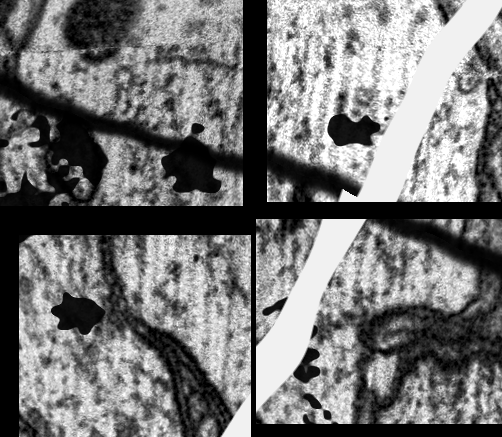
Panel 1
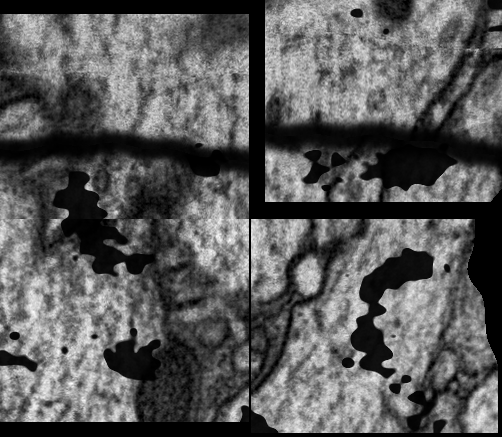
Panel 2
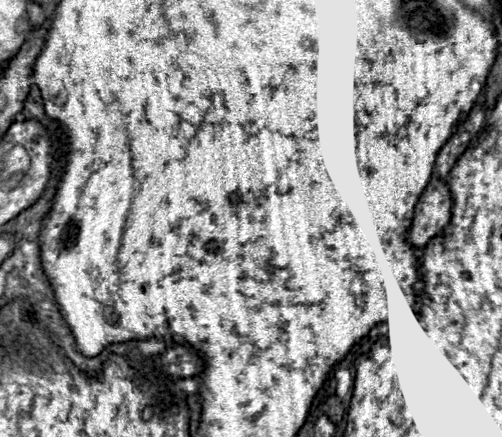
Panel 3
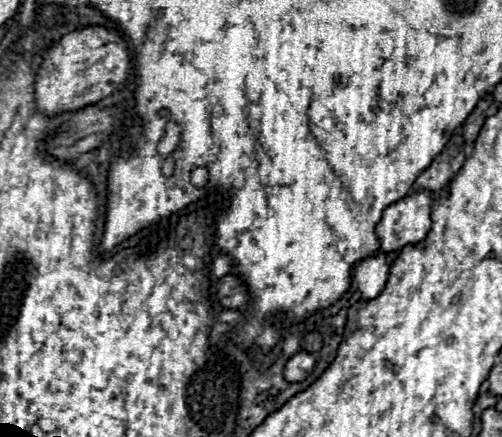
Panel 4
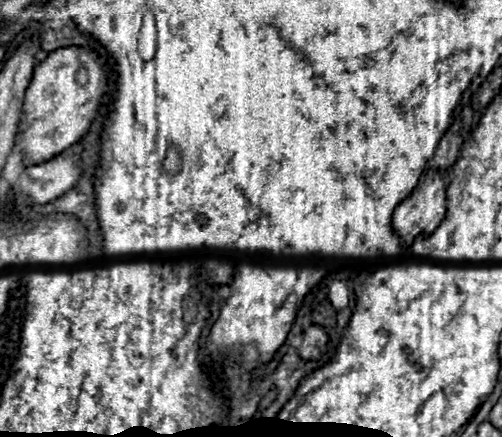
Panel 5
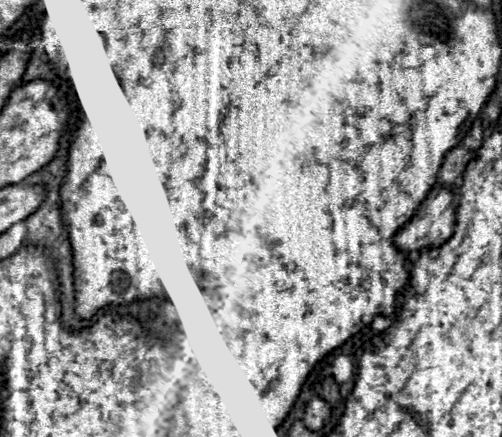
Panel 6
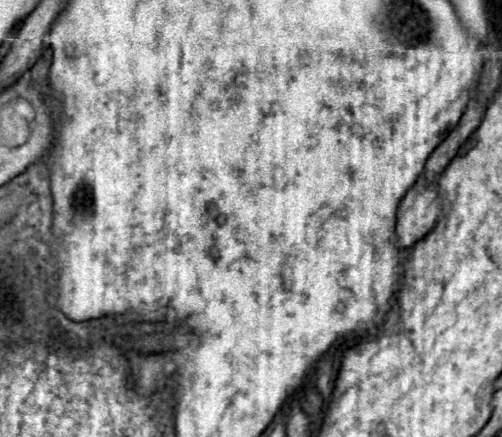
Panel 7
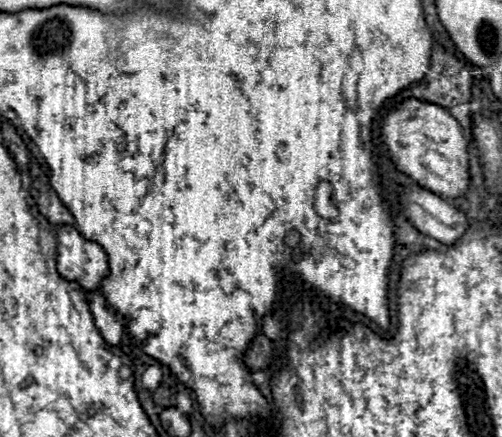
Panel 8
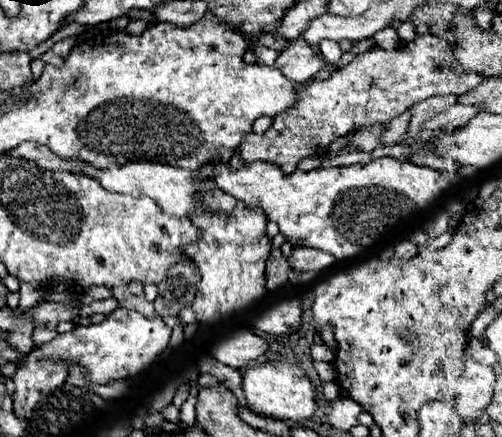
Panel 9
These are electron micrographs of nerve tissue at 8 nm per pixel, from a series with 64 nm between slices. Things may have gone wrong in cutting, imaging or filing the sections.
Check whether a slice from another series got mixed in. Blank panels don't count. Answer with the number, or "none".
9

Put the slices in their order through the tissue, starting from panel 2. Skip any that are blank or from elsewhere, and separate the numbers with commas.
2, 4, 8, 5, 6, 3, 7, 1

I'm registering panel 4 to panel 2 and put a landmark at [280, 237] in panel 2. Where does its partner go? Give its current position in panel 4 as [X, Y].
[343, 243]

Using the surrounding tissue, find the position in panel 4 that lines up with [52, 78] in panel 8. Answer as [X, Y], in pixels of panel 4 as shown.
[452, 39]

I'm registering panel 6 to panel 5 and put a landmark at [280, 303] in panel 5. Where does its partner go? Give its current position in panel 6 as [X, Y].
[281, 369]

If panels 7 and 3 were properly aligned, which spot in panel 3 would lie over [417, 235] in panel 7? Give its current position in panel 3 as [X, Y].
[435, 230]

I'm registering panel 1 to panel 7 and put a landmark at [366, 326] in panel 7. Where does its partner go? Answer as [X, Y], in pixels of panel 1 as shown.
[147, 318]

